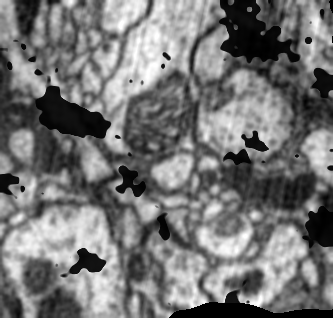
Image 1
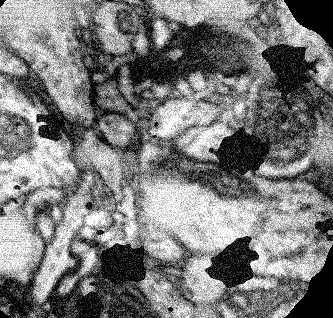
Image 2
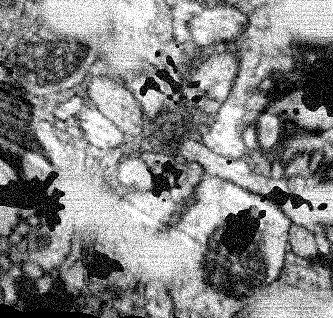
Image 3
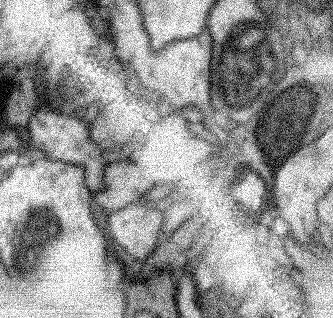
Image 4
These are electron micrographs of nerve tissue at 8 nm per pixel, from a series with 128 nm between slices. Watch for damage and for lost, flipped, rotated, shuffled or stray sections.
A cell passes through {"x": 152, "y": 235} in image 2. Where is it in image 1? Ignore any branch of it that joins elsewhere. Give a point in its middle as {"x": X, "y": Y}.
{"x": 105, "y": 58}

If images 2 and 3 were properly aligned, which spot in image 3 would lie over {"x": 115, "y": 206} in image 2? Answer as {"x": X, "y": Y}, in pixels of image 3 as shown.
{"x": 203, "y": 144}

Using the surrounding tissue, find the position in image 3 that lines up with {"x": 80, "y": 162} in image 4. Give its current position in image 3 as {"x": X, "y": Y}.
{"x": 201, "y": 165}

